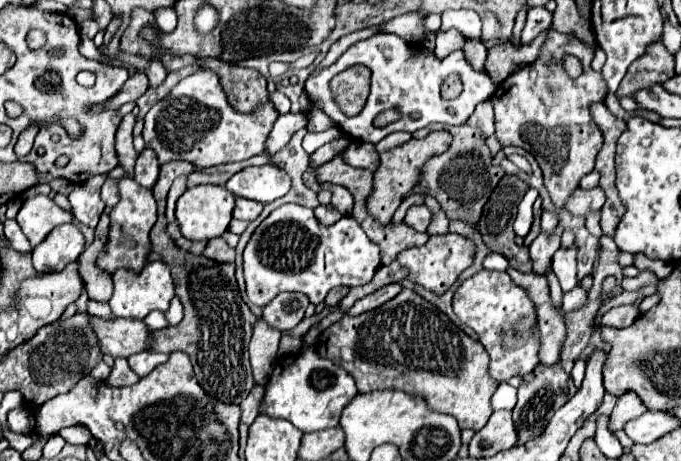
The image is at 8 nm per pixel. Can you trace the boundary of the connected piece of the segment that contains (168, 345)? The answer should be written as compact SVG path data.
M169 162L159 170L157 184L153 186L153 196L157 200L157 224L151 230L153 250L163 256L163 262L171 266L171 274L175 280L175 292L185 306L185 316L177 326L169 326L153 332L153 344L149 350L153 352L185 352L191 358L195 368L195 378L205 388L207 394L225 402L225 404L241 404L243 398L255 386L251 364L249 364L249 340L255 324L255 316L249 306L243 302L237 280L235 280L235 264L219 264L205 256L193 256L175 246L173 238L167 234L167 218L165 218L165 198L171 182L181 174L191 174L195 170L193 164L187 162Z

